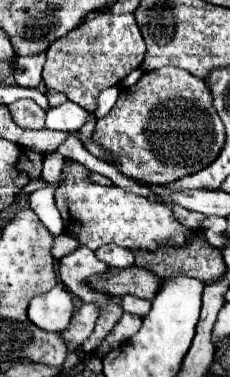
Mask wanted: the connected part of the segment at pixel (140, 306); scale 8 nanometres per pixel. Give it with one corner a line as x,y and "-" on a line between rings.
124,295
122,297
122,309
132,313
132,315
138,315
138,317
144,317
148,311
150,311
152,303
150,301
144,301
144,299
138,299
134,295

